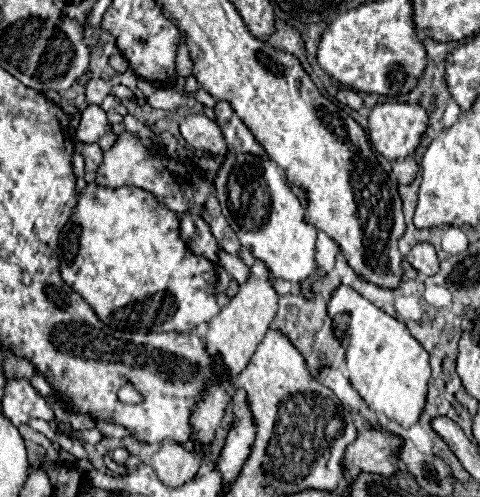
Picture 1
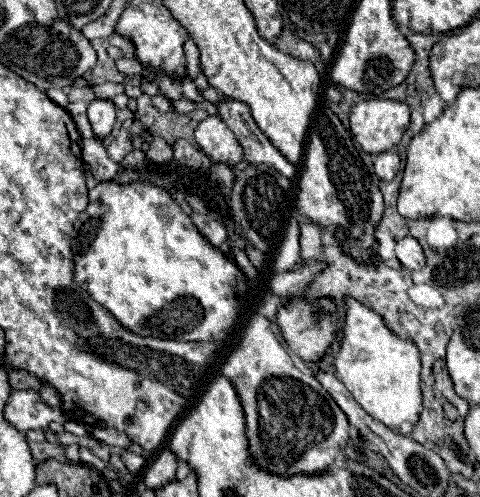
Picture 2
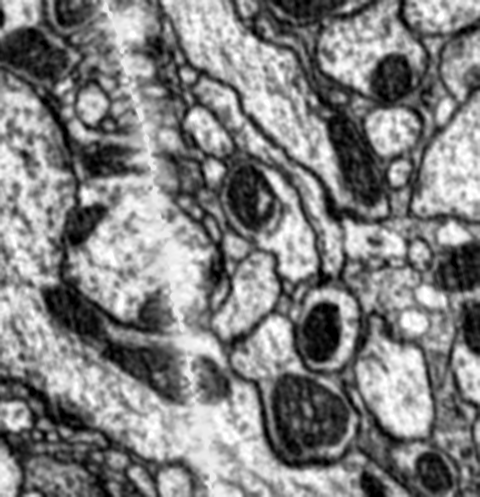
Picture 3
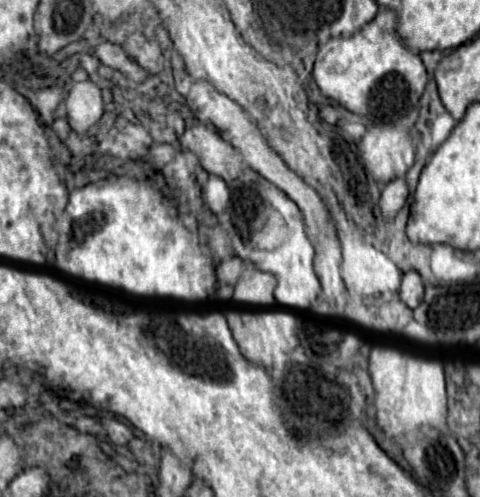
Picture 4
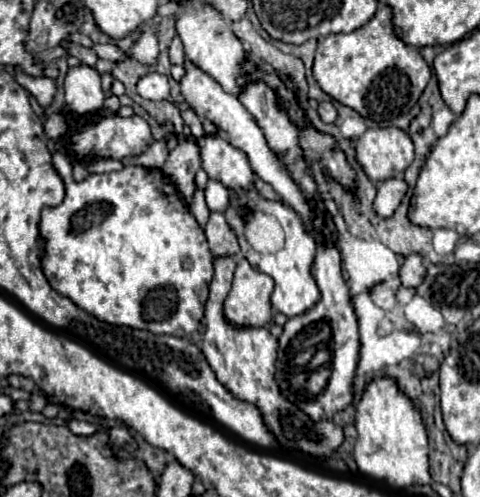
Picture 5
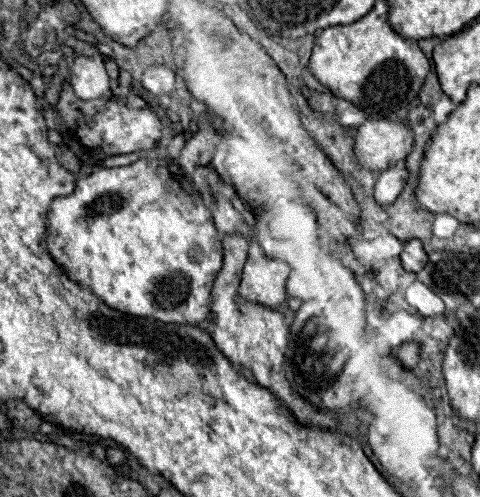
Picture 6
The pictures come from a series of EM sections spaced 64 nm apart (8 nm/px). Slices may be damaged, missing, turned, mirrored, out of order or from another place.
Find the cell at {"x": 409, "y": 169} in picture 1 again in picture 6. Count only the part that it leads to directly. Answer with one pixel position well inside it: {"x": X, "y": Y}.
{"x": 389, "y": 185}

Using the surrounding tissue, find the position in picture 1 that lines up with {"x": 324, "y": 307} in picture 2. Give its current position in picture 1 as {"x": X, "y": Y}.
{"x": 344, "y": 317}

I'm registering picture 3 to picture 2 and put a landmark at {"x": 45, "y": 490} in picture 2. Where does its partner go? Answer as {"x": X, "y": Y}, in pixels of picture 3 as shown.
{"x": 36, "y": 491}

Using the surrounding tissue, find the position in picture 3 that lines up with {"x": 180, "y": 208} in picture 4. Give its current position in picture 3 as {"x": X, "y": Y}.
{"x": 181, "y": 188}

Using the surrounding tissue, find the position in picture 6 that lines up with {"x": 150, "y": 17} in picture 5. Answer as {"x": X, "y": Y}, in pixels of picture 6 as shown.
{"x": 157, "y": 15}

